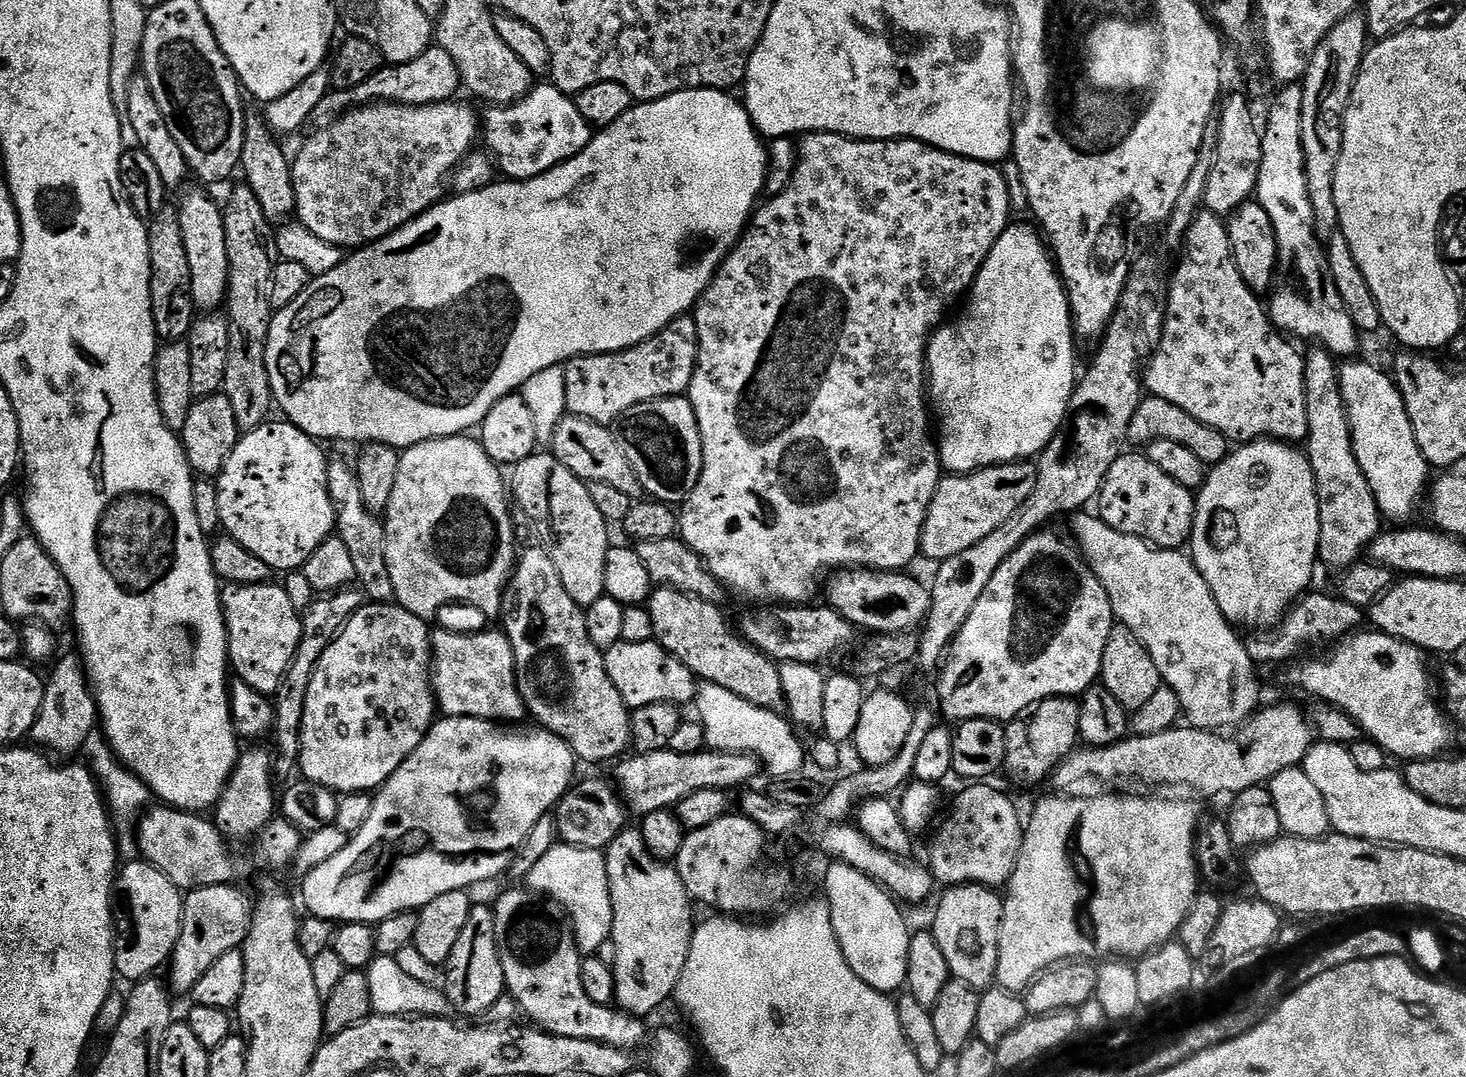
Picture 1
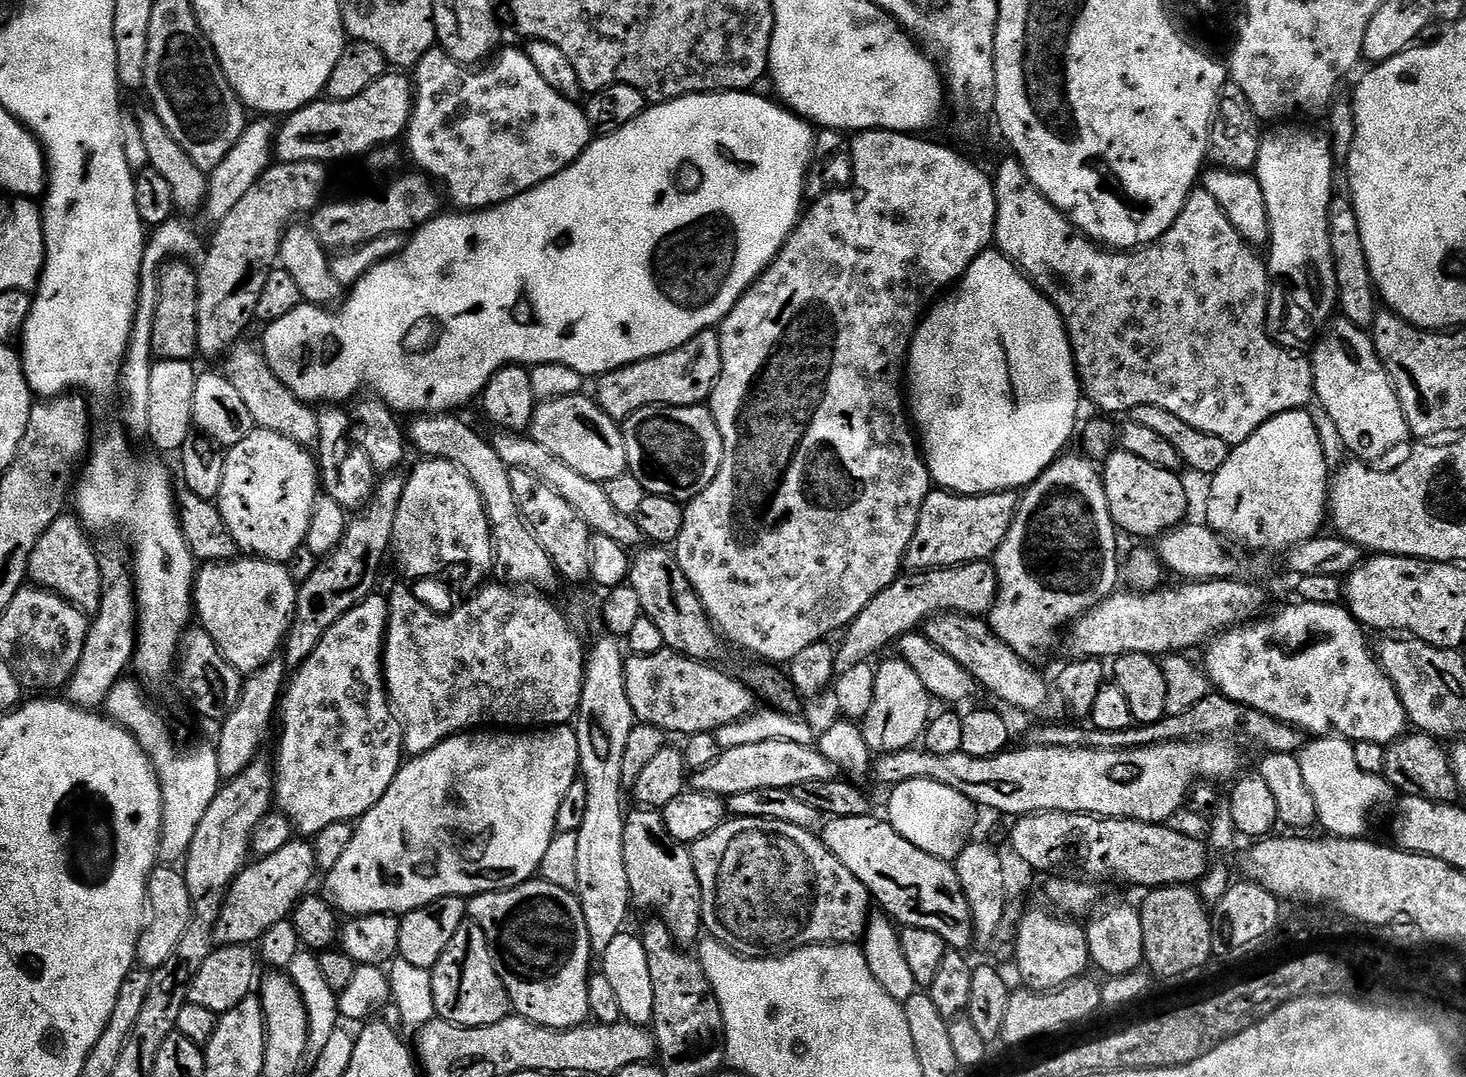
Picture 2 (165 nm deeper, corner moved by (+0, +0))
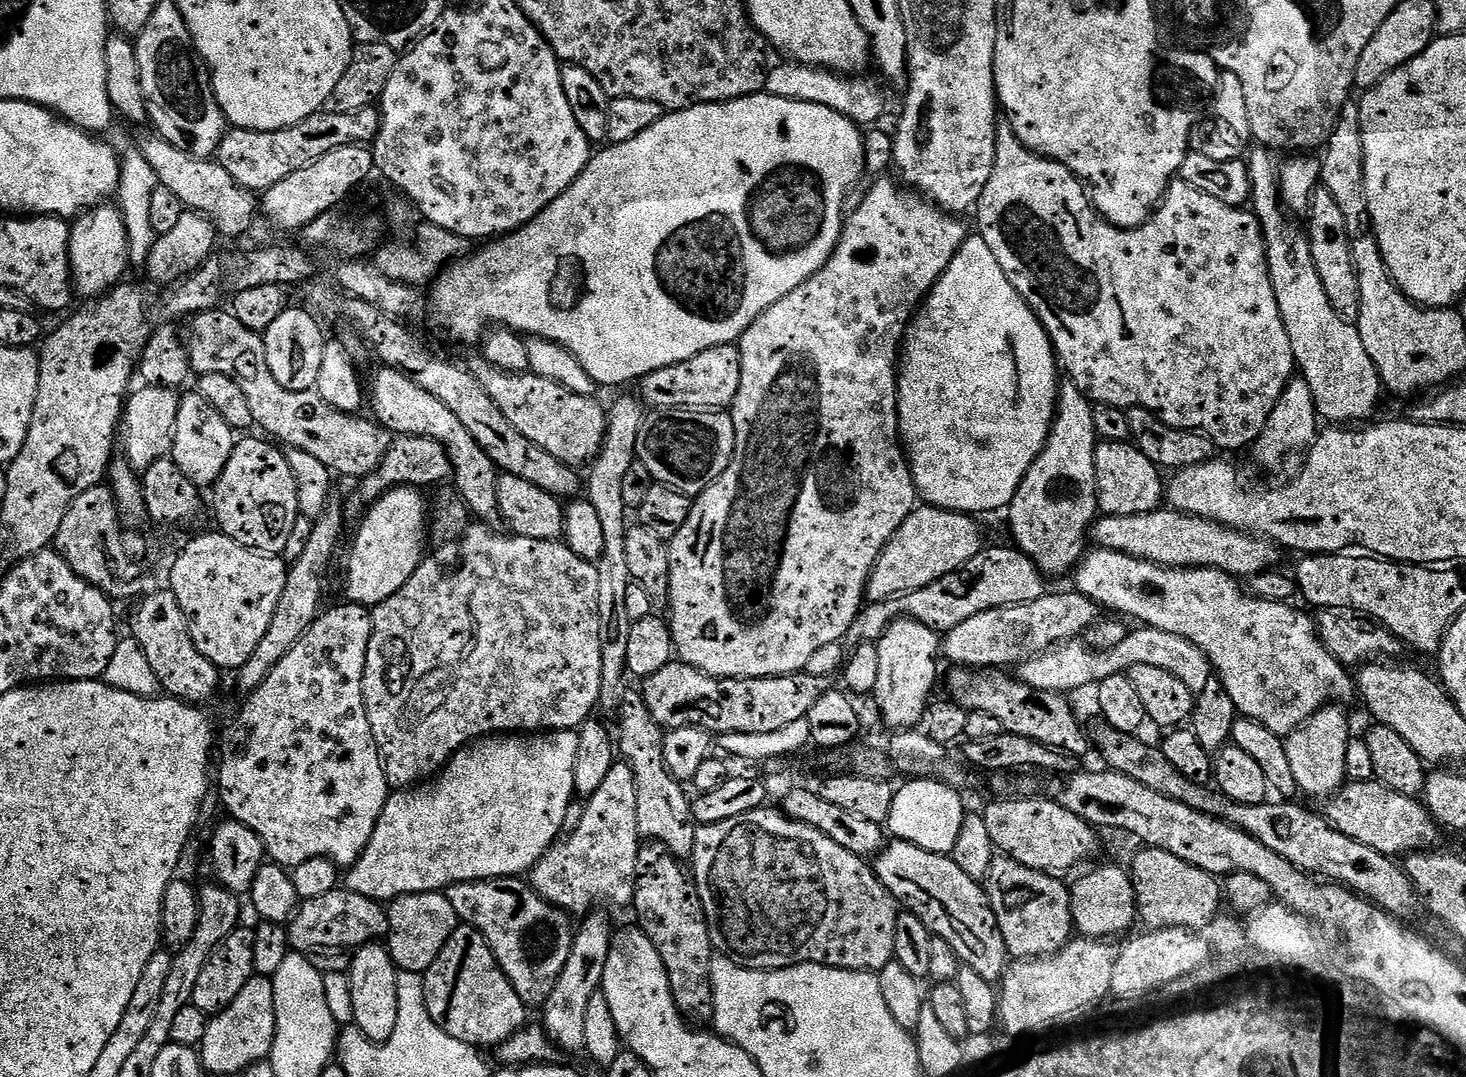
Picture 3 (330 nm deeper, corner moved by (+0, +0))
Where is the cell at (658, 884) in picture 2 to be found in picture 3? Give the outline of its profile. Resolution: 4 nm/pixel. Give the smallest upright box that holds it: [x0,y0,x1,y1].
[618,695,698,858]

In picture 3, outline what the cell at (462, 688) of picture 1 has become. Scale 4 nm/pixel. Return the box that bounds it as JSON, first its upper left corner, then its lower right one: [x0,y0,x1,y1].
[364,523,602,790]

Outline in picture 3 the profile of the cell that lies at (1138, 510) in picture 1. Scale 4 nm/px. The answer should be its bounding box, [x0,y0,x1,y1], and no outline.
[1096,440,1166,516]

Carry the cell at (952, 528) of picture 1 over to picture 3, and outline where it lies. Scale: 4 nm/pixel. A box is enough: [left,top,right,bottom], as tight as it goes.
[867,506,986,602]

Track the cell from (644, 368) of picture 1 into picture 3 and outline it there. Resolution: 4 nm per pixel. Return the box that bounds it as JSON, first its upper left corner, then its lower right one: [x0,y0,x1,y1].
[638,344,742,410]

